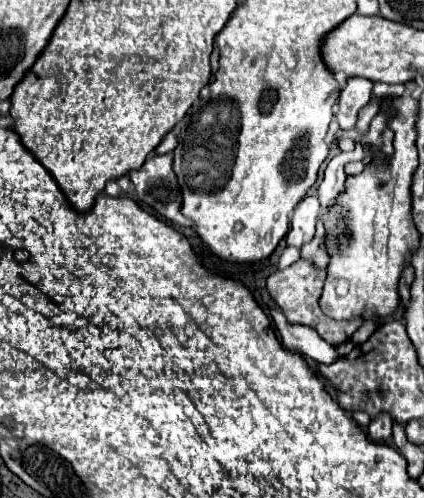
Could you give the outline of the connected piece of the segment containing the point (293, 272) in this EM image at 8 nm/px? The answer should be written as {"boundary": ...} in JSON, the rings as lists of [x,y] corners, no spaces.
{"boundary":[[[298,260],[294,262],[292,266],[288,266],[286,270],[278,270],[274,274],[268,276],[266,280],[266,290],[270,292],[272,300],[278,304],[278,308],[284,312],[284,316],[290,320],[290,322],[298,322],[298,324],[306,324],[306,326],[312,326],[316,328],[316,332],[332,346],[344,342],[344,340],[350,340],[350,336],[354,334],[354,330],[362,324],[362,320],[352,320],[352,322],[336,322],[332,318],[326,318],[326,314],[320,310],[318,306],[318,298],[320,298],[320,292],[322,292],[322,284],[324,284],[324,276],[326,272],[324,270],[316,270],[310,262],[306,260]]]}

